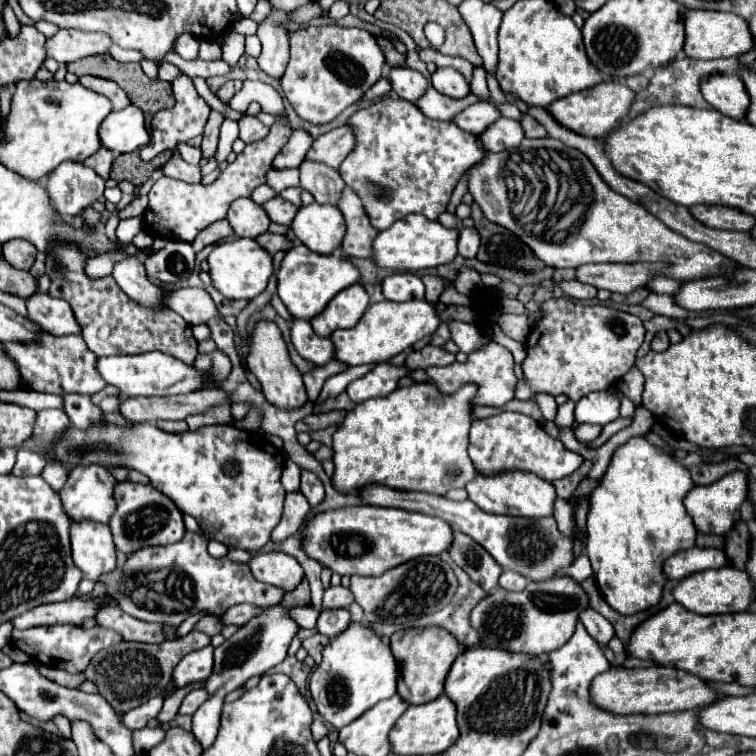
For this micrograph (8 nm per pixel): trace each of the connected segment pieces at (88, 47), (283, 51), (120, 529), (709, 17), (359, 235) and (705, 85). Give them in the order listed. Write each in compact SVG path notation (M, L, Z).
M59 29L45 43L47 57L59 63L71 63L89 55L101 55L111 47L111 39L105 33L81 33L75 29Z
M273 9L273 13L267 17L265 23L259 25L257 37L263 43L263 51L257 57L259 67L263 73L267 73L273 79L281 79L285 71L285 61L289 57L289 33L281 27L281 23L287 23L287 13Z
M121 481L115 485L115 501L117 501L117 511L111 517L109 527L113 533L115 547L125 555L147 545L177 543L185 533L183 513L175 507L175 503L169 497L165 497L151 485Z
M687 11L685 13L685 55L693 59L727 59L747 53L755 41L751 37L747 21L737 17L735 13L723 11Z
M345 187L337 207L347 221L347 233L341 245L343 251L353 257L371 257L371 241L379 235L379 229L371 225L359 195L351 187Z
M711 75L701 81L701 93L705 101L719 113L731 119L745 119L749 111L749 93L737 75Z

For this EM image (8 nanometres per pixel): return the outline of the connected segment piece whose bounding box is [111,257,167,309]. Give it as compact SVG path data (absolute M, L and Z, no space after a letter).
M125 257L113 265L113 279L117 285L135 301L149 309L159 309L165 307L161 297L167 293L165 289L155 287L145 273L143 261L137 257Z

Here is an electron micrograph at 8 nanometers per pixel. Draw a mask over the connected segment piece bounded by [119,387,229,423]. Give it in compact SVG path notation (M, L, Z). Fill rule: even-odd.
M211 387L175 397L125 397L125 401L119 403L119 413L131 423L155 423L157 419L185 419L187 415L221 403L229 403L227 395Z

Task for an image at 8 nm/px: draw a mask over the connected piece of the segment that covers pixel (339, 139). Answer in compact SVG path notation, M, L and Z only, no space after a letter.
M343 125L339 129L333 129L333 131L321 135L319 139L315 139L307 153L307 159L321 161L321 163L337 169L341 165L341 161L351 153L353 147L355 147L353 129L349 125Z

